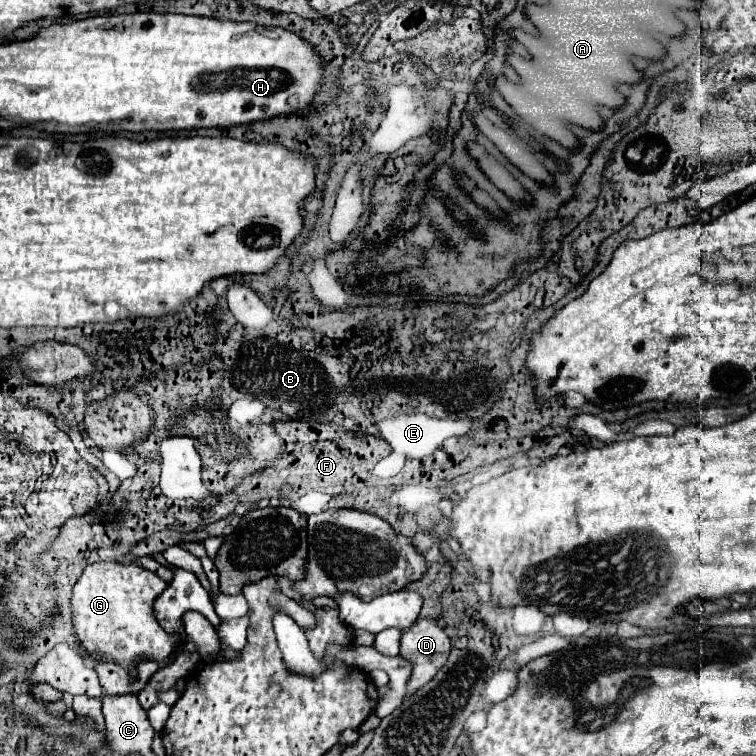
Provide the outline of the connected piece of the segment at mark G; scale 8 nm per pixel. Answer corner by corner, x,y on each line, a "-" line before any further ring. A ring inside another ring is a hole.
117,561
87,565
73,585
71,595
71,619
81,647
97,661
121,665
129,673
129,681
135,683
137,679
131,675
131,667
137,661
149,659
161,663
171,655
181,639
181,633
177,631
167,633
153,611
155,599
167,587
167,581
139,565
119,565

